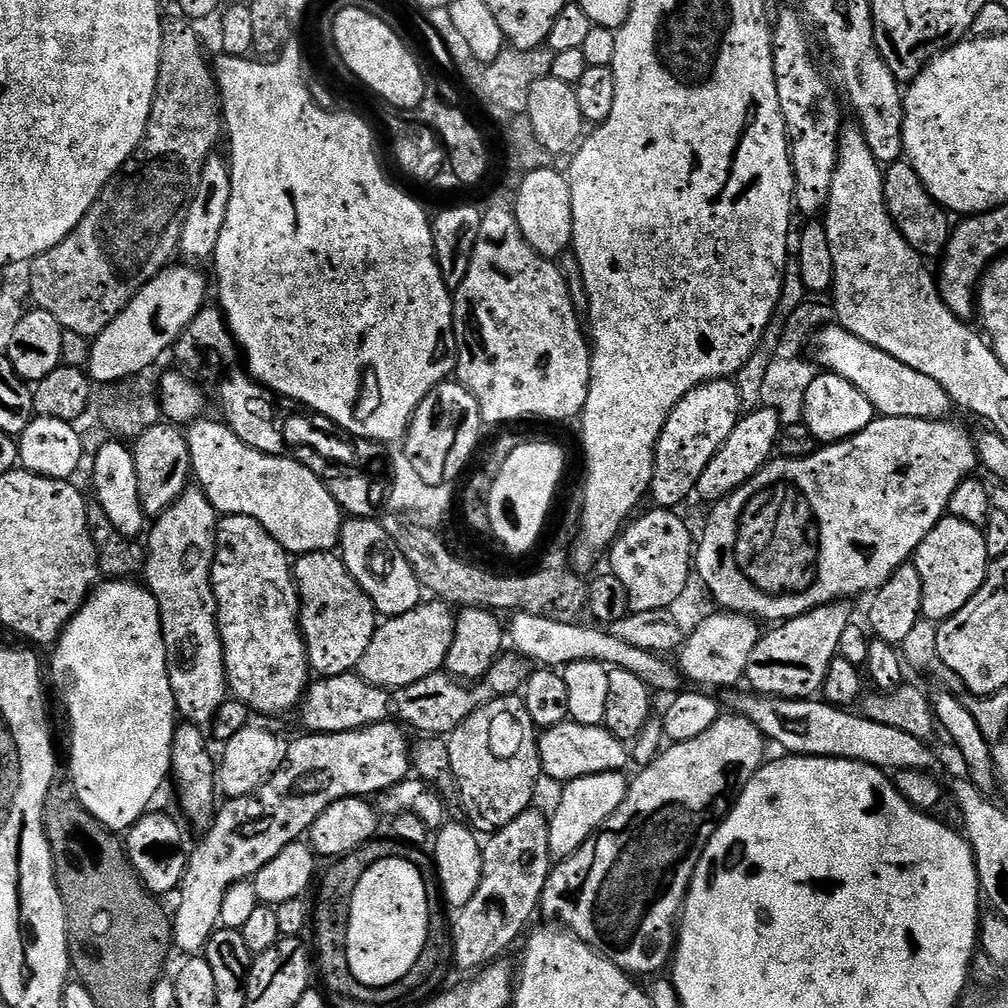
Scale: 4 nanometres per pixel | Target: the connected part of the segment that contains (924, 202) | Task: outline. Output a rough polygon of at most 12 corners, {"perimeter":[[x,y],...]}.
{"perimeter":[[901,158],[883,173],[884,201],[902,238],[943,257],[949,213]]}

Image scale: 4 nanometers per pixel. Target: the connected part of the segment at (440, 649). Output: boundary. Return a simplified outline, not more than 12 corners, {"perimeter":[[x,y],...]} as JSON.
{"perimeter":[[436,598],[377,627],[358,675],[410,686],[444,668],[454,612]]}

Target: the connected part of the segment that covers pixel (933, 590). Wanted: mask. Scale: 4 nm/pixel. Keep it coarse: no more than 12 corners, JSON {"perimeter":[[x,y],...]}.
{"perimeter":[[945,515],[916,547],[923,619],[978,594],[983,531]]}

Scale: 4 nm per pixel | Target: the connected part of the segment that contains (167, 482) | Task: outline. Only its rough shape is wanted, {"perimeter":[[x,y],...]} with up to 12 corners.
{"perimeter":[[159,422],[131,445],[144,515],[190,484],[183,427]]}

